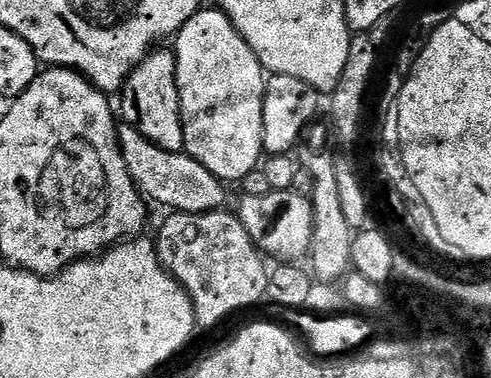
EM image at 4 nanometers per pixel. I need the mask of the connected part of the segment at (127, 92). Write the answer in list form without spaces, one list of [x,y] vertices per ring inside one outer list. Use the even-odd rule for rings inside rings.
[[[153,49],[151,52],[143,58],[135,68],[131,70],[131,75],[125,81],[125,85],[123,86],[121,92],[121,98],[123,98],[123,115],[121,111],[121,119],[126,126],[132,127],[133,129],[137,129],[141,132],[146,139],[149,141],[153,141],[157,144],[161,149],[165,149],[166,151],[183,151],[183,114],[181,113],[181,109],[179,108],[179,82],[177,81],[177,77],[175,76],[175,52],[174,50],[167,49],[167,51],[159,51],[163,49]]]

